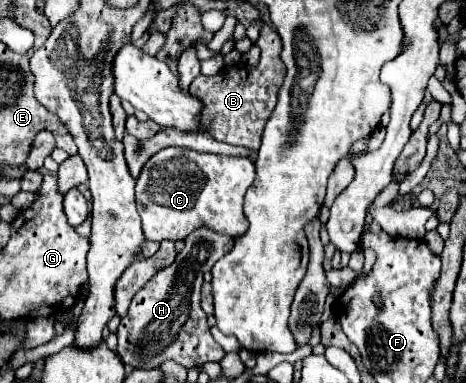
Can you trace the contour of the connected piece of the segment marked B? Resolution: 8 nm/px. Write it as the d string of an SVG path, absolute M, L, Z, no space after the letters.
M263 25L257 45L261 47L261 59L255 69L249 67L225 67L215 77L199 75L191 83L191 93L203 101L205 127L217 141L229 145L243 145L257 151L267 119L277 103L277 91L285 79L285 65L281 61L281 39L273 27Z

